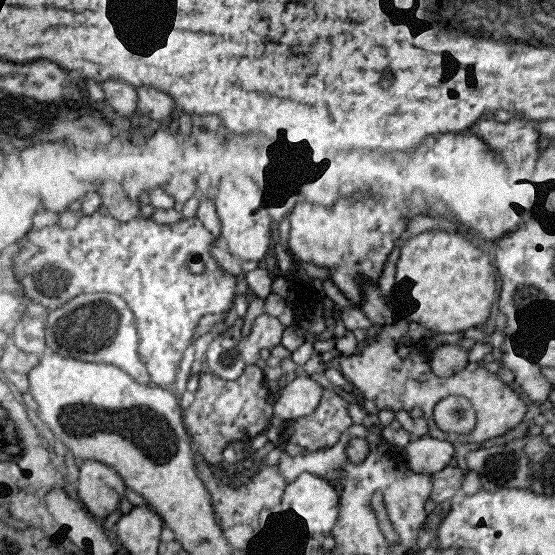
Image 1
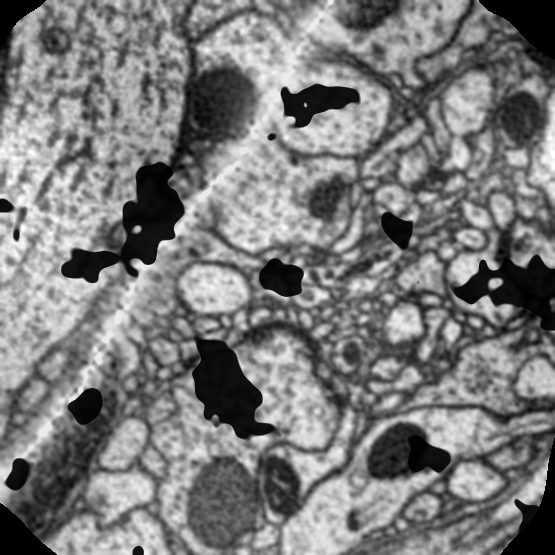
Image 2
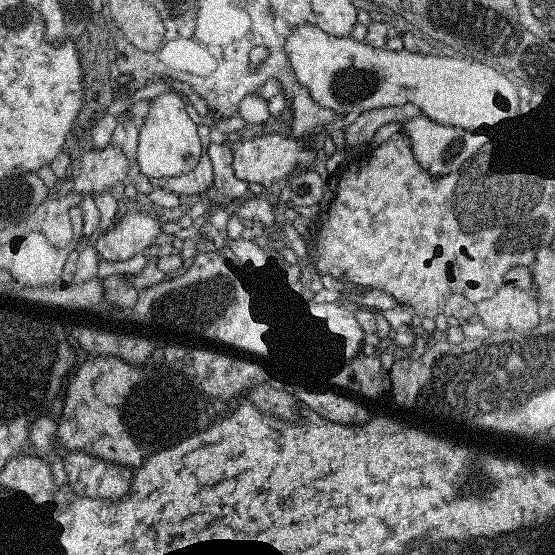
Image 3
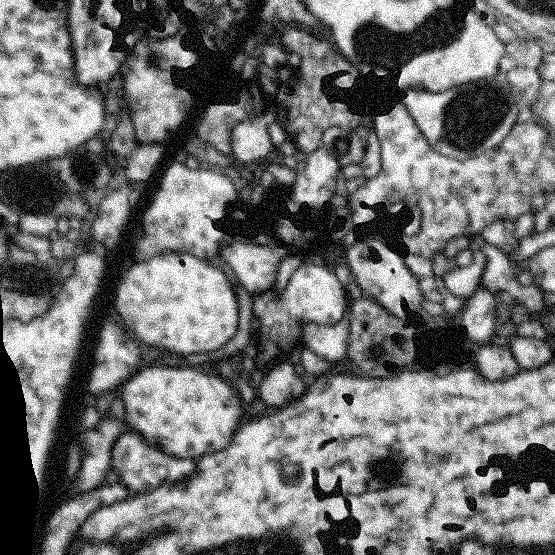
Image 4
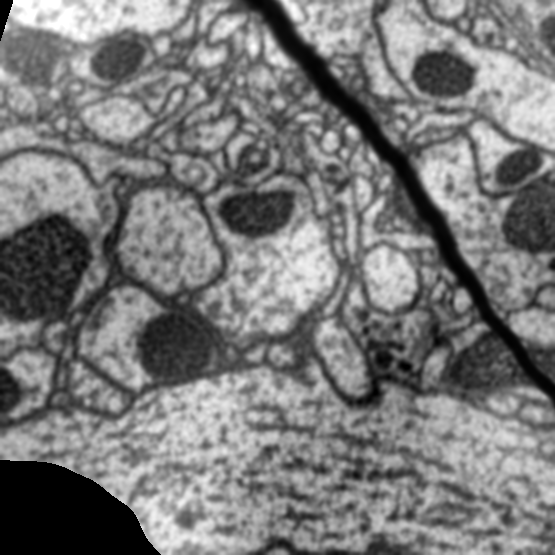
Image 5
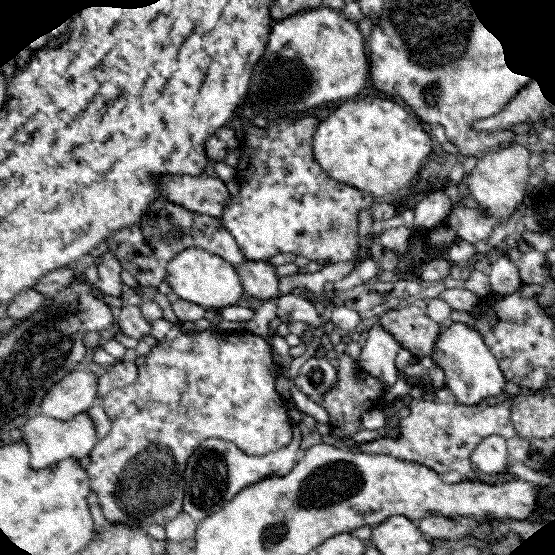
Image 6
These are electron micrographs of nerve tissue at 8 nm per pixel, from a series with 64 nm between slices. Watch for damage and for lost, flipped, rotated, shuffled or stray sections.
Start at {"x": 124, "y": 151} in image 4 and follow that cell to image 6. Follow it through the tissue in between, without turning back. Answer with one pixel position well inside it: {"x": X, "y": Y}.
{"x": 532, "y": 272}

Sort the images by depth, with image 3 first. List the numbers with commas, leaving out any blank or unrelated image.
3, 5, 2, 6, 1, 4

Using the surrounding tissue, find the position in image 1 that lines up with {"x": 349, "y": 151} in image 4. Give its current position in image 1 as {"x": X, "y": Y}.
{"x": 219, "y": 346}

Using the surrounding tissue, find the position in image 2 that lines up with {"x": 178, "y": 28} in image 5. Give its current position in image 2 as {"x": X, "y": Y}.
{"x": 524, "y": 178}

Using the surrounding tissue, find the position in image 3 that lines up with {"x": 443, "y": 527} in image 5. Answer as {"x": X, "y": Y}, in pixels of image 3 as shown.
{"x": 467, "y": 505}

